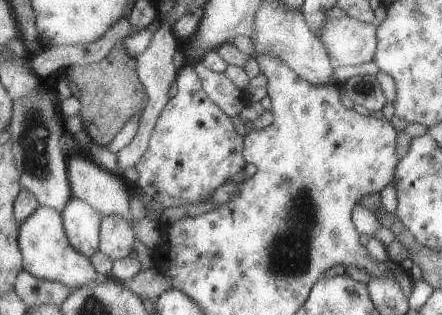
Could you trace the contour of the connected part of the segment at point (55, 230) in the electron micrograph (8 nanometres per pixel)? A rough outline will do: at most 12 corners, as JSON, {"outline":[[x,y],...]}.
{"outline":[[61,214],[18,224],[22,269],[80,288],[104,281],[69,245]]}

